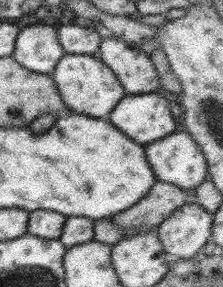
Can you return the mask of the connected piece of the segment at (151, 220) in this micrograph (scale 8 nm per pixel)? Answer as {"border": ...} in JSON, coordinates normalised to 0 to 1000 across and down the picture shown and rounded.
{"border":[[[700,627],[637,697],[493,763],[561,798],[700,798],[789,725],[843,711],[852,683],[870,683],[870,659],[812,659],[771,638]]]}

